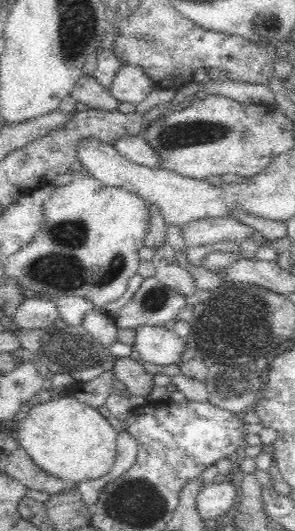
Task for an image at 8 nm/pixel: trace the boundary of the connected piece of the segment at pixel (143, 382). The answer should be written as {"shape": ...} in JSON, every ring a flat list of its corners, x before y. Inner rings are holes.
{"shape":[[134,356,131,358,118,358,113,366,114,377,118,382,126,386,126,393,135,401,148,401,148,395,155,384,153,376,150,375,140,364,139,359]]}

